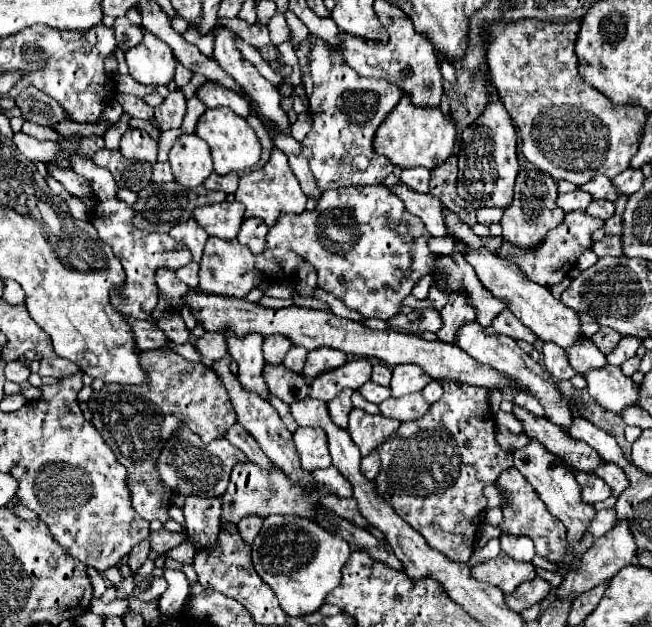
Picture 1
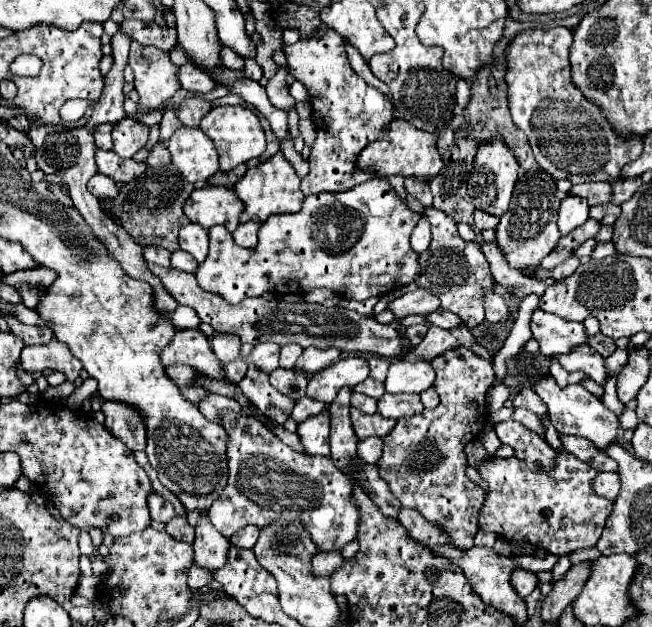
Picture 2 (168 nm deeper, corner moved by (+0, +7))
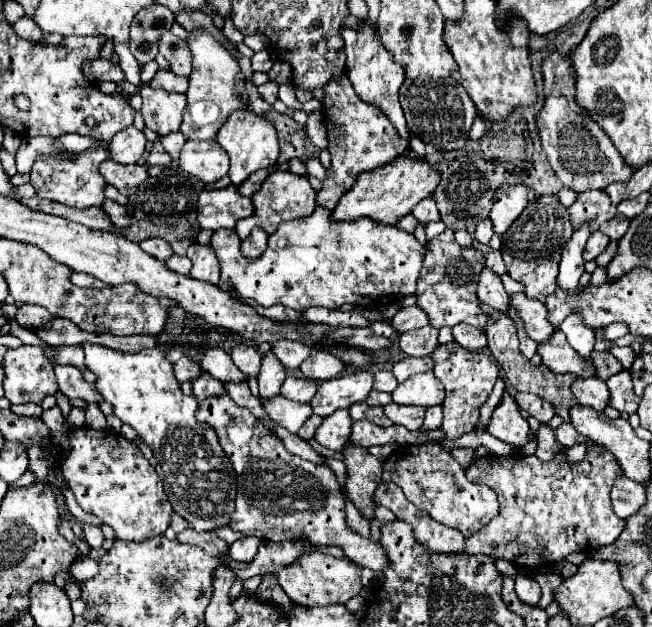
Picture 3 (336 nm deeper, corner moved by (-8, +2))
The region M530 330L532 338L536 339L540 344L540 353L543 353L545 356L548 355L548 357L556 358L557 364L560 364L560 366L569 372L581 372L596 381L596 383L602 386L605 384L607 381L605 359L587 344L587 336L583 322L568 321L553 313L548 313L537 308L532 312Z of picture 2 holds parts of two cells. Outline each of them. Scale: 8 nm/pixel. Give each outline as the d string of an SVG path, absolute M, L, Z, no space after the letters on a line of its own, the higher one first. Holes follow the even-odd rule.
M539 308L532 312L530 330L532 338L540 344L539 352L548 357L587 344L583 322L568 321Z
M588 344L578 345L569 350L566 354L556 354L552 356L569 372L581 372L600 385L604 385L606 380L605 359Z

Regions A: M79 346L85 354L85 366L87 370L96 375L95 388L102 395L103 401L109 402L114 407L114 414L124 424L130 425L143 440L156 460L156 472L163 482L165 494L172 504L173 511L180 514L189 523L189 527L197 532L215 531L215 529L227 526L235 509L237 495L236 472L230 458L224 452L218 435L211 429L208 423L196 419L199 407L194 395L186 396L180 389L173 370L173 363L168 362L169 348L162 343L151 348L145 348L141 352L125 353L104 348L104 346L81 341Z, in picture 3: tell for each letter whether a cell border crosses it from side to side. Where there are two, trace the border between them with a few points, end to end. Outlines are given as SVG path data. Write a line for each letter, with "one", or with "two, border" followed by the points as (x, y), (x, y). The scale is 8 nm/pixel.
A: one

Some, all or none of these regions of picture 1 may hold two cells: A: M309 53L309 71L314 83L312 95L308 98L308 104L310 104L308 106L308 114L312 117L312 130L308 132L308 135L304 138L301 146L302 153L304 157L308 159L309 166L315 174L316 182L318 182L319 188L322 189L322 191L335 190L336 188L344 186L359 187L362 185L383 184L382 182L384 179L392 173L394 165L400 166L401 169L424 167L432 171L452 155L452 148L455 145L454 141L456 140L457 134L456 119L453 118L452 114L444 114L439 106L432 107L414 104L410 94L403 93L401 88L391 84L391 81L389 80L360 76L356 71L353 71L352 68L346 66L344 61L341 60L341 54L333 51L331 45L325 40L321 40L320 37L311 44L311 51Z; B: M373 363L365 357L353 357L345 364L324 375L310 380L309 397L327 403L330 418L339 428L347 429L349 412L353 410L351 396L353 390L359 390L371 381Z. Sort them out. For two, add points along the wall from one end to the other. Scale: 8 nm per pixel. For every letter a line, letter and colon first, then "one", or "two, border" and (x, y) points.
A: two, border (403, 93), (375, 130), (372, 141), (374, 148), (380, 154), (385, 155), (393, 165)
B: two, border (352, 391), (346, 387), (327, 403)

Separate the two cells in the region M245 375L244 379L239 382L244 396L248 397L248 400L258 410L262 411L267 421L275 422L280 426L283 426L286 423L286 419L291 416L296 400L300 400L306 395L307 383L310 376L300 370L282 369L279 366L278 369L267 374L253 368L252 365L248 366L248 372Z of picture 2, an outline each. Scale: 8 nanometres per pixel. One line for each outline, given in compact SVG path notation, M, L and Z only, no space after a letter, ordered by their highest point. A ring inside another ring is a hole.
M248 366L246 376L239 382L244 396L266 416L267 421L283 426L291 416L295 399L282 395L269 381L269 374Z
M278 366L278 369L269 374L269 381L282 395L300 400L306 395L309 376L300 370L282 369Z

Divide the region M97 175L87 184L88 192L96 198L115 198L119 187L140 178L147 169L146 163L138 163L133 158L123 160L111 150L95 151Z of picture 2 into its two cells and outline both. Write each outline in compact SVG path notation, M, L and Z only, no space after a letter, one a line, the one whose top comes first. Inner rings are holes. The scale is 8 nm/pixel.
M98 149L95 151L95 163L97 173L109 177L111 182L120 187L123 183L129 183L140 178L140 175L147 169L146 163L138 163L133 158L123 160L111 150Z
M101 173L91 177L87 188L88 192L96 198L115 198L119 193L119 186L111 182L109 177L101 176Z

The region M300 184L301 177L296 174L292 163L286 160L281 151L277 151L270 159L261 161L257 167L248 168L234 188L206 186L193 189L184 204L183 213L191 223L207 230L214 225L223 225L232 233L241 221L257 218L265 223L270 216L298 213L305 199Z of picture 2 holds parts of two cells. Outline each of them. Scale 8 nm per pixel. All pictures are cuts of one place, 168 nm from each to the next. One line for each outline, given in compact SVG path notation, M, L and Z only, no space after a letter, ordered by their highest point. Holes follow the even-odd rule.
M277 151L270 159L261 161L257 167L248 168L244 177L234 185L236 194L245 206L242 221L257 218L261 223L265 223L270 216L298 213L305 199L300 184L301 177L296 174L294 166L286 160L281 151Z
M206 186L192 190L183 213L191 223L207 230L214 225L223 225L232 233L242 221L244 208L244 202L234 188Z

